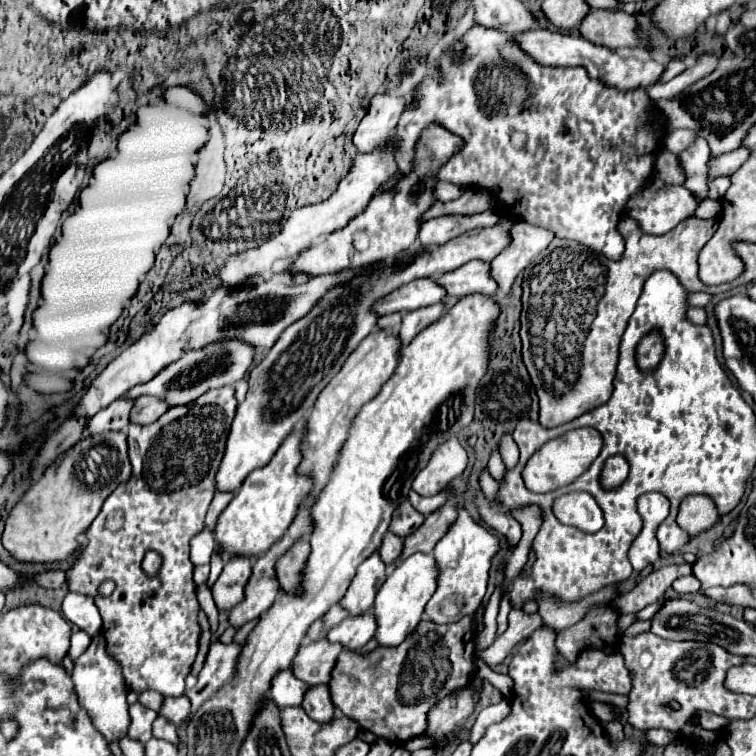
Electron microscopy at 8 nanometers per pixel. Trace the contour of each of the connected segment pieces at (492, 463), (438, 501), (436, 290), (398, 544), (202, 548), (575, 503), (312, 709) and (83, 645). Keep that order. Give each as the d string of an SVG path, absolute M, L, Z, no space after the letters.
M495 451L493 455L491 455L491 459L489 459L489 475L493 475L493 479L495 481L501 481L501 477L505 475L505 465L503 465L503 461L501 461L501 455L499 455L499 451Z
M411 489L409 491L409 501L411 501L411 505L417 511L421 511L423 515L429 515L429 513L433 513L435 509L439 509L447 501L447 495L449 495L449 491L443 491L443 493L435 495L435 497L423 497Z
M417 279L411 281L409 285L399 287L397 291L389 293L387 297L383 297L381 301L377 301L377 305L373 307L379 315L387 315L387 313L395 313L395 311L413 311L425 305L433 305L439 303L445 297L445 289L441 285L437 285L435 279Z
M387 533L383 543L381 543L381 559L385 561L385 565L395 565L399 555L403 553L403 539L395 537L393 533Z
M203 527L201 533L197 533L191 541L191 563L193 565L203 565L209 563L209 557L215 549L215 539L209 527Z
M589 493L561 495L553 505L555 515L569 515L569 525L586 533L595 533L605 523L603 511Z
M329 685L311 687L303 699L305 713L317 723L329 723L335 717L335 705L331 701Z
M77 631L71 635L71 649L69 649L69 655L71 659L75 661L79 657L79 653L83 653L91 643L91 637L85 633L85 631Z

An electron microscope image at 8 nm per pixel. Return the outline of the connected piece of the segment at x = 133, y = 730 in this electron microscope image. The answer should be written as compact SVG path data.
M135 703L135 705L129 705L129 715L131 715L131 725L129 725L127 735L131 739L139 739L147 743L151 739L151 723L155 721L157 713L147 709L141 703Z

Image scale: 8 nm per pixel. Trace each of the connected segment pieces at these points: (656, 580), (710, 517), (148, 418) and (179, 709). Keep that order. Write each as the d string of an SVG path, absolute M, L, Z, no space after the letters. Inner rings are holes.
M671 563L661 567L659 571L649 573L635 589L631 589L629 593L617 597L613 601L615 609L619 613L637 613L646 606L653 604L657 599L661 599L667 587L671 587L671 583L681 577L681 575L689 575L691 573L691 565L689 563Z
M691 495L681 503L676 521L683 531L687 531L691 537L697 537L709 527L713 527L717 519L719 519L717 507L709 497Z
M139 397L133 403L129 421L135 425L149 425L149 423L157 421L165 411L167 411L167 405L163 401L159 401L157 397Z
M185 695L181 697L167 697L163 701L163 707L161 707L161 715L165 715L167 719L171 719L175 725L183 725L189 715L191 715L191 705L189 705L189 699Z

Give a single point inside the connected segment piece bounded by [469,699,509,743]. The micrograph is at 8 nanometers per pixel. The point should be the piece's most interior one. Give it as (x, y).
(494, 713)

